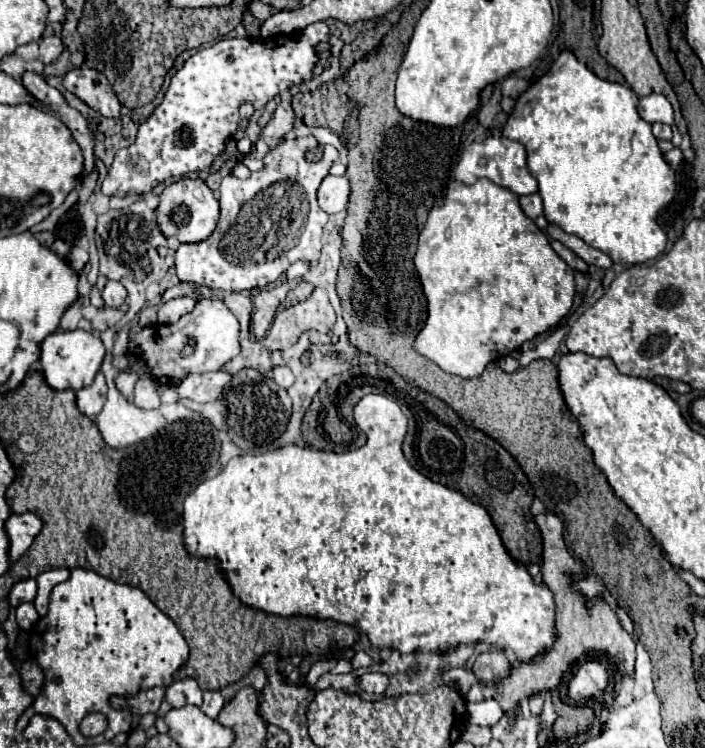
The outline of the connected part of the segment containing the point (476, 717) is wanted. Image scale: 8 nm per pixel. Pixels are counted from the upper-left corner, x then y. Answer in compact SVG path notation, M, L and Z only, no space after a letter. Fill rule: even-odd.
M489 698L481 702L467 702L467 716L471 724L493 726L503 718L503 710L493 698Z

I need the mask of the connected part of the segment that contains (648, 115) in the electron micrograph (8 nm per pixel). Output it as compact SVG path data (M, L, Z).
M649 94L639 100L639 116L647 122L673 124L673 106L663 94Z

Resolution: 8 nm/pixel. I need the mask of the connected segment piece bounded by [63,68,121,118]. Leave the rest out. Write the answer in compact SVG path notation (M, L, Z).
M75 68L63 76L63 86L79 96L87 106L101 112L103 116L119 116L121 104L111 90L111 84L103 74L89 68Z

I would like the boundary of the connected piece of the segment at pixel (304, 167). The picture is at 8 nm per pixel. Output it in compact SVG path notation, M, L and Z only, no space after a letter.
M313 136L285 138L277 148L273 148L265 156L265 168L253 172L249 180L225 176L219 186L221 218L217 222L217 228L207 240L197 244L181 244L177 250L175 268L179 280L205 284L209 288L241 292L251 290L255 286L263 288L271 282L277 282L297 260L315 266L321 254L321 232L327 224L327 214L317 206L317 188L319 182L329 174L329 168L335 160L337 150L333 146L319 146L319 142Z

